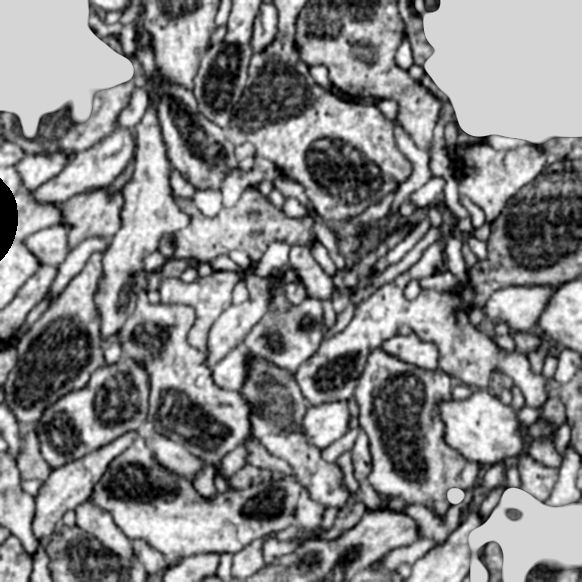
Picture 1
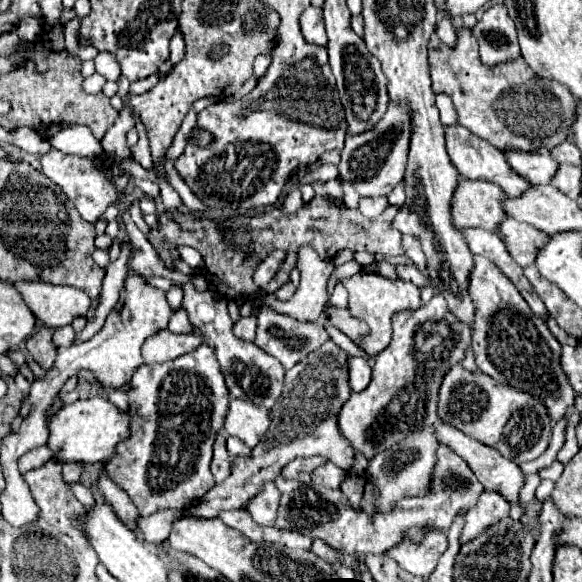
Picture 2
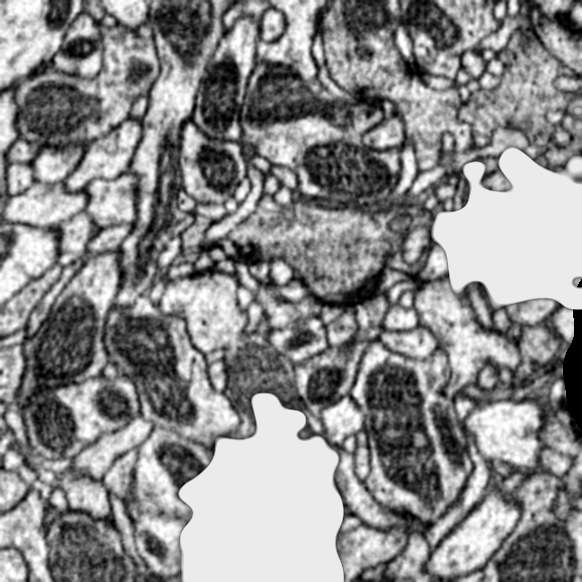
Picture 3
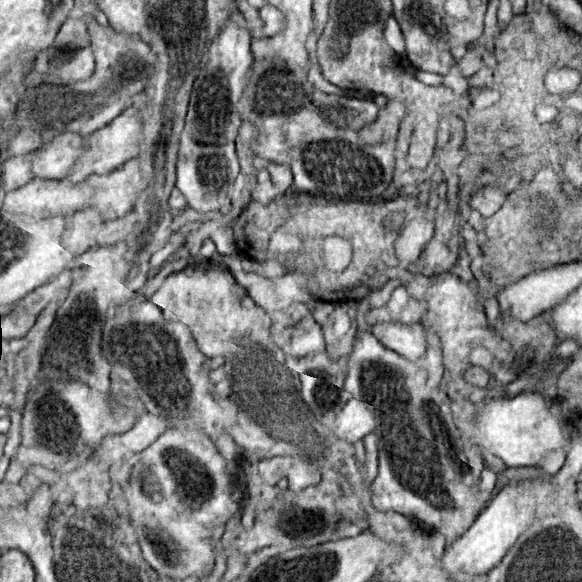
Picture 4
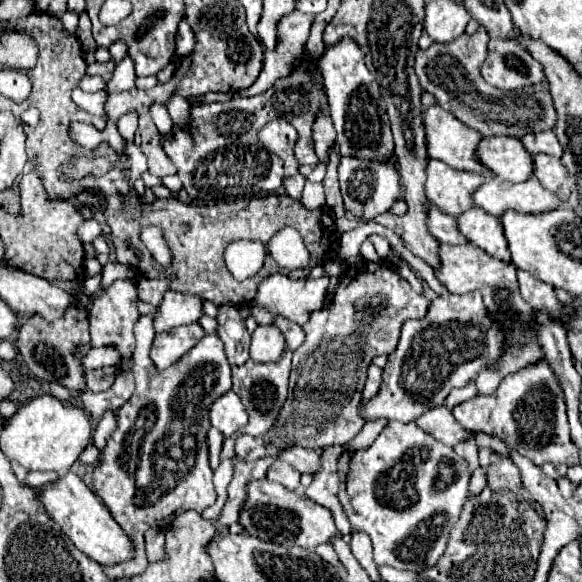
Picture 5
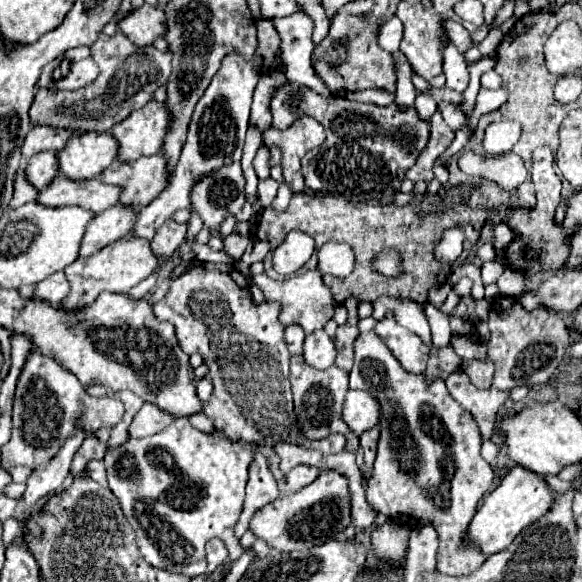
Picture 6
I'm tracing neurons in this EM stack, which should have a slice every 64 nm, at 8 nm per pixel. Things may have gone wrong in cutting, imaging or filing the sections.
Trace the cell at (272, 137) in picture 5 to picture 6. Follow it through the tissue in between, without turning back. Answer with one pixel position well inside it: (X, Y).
(296, 142)

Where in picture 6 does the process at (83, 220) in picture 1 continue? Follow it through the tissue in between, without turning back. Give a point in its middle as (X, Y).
(141, 181)

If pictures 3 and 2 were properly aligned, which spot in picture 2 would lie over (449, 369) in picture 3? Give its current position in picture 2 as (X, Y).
(132, 369)

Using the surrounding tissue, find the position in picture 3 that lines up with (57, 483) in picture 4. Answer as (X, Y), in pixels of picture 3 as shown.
(50, 479)

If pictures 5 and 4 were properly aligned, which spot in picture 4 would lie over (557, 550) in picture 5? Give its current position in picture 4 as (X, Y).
(31, 554)

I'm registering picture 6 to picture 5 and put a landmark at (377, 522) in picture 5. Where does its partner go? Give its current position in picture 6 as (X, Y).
(204, 522)

